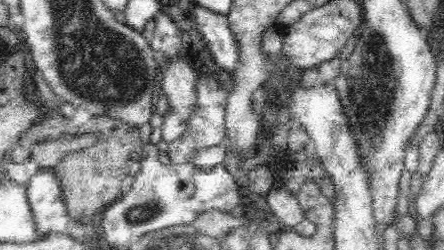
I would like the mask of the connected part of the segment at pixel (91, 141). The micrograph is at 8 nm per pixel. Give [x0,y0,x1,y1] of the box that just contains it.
[31,133,99,169]

